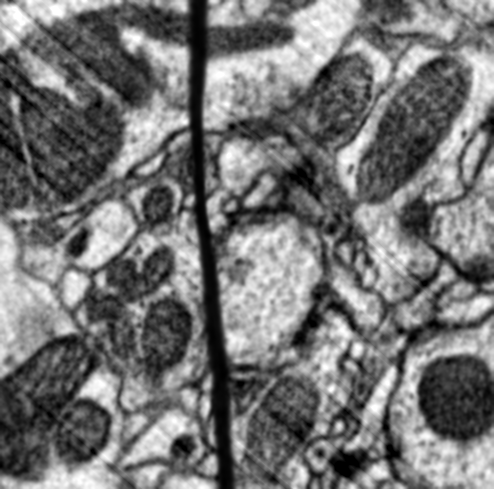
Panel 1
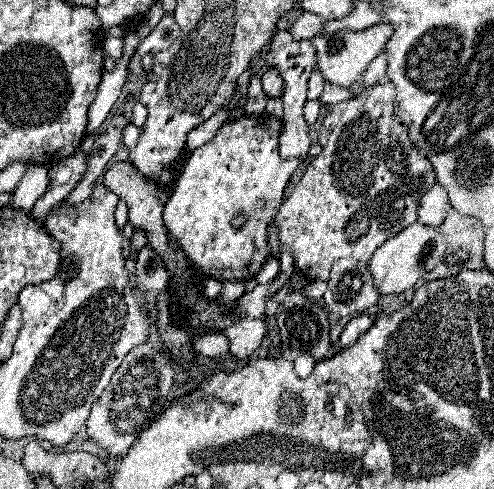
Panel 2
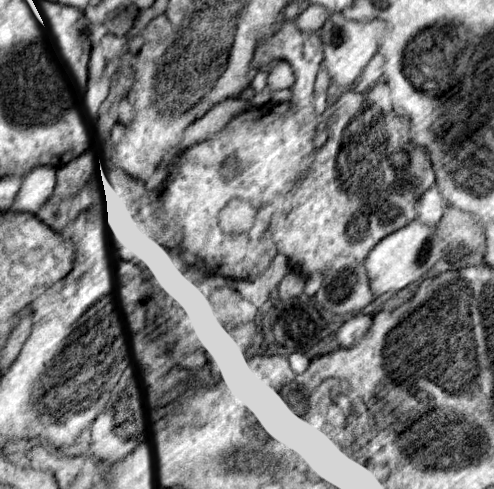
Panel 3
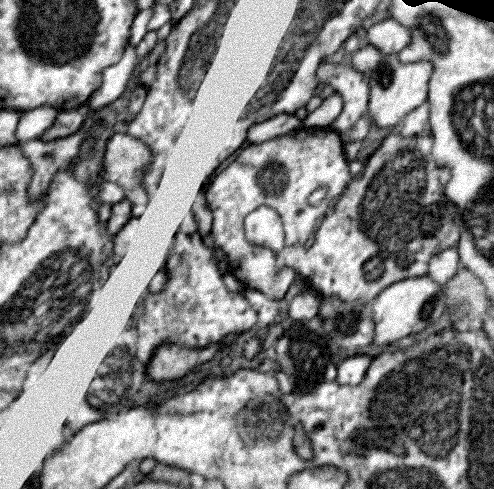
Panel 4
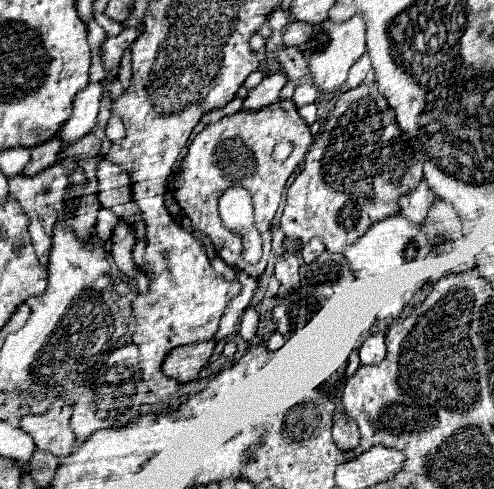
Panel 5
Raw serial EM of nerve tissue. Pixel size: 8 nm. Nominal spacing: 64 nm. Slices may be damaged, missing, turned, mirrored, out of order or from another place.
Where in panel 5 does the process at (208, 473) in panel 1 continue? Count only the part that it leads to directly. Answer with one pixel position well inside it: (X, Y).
(296, 35)

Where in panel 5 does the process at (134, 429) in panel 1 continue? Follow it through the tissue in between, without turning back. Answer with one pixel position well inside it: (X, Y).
(359, 70)

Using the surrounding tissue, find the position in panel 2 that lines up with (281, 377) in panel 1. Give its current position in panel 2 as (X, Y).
(200, 112)

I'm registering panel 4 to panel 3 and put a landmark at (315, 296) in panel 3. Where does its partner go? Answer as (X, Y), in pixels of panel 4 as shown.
(324, 324)

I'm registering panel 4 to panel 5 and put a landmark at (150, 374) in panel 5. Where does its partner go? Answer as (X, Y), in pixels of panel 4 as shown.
(142, 370)

